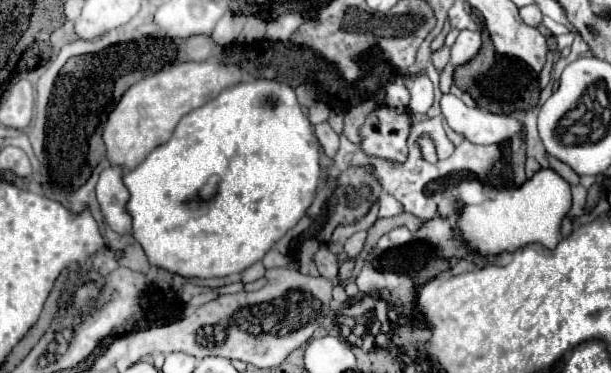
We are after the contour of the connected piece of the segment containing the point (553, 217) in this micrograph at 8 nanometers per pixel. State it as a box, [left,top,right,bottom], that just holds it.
[455,169,571,255]

